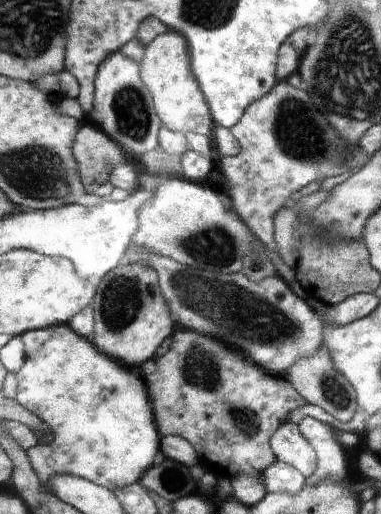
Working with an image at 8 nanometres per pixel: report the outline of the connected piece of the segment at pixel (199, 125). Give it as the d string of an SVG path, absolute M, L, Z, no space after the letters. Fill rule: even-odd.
M169 29L157 35L149 45L146 45L145 55L140 63L142 80L154 97L156 111L163 126L184 134L193 132L209 137L212 115L209 115L208 103L194 75L186 37Z

